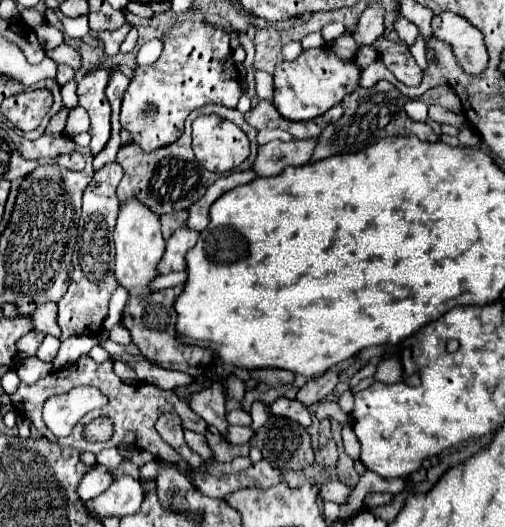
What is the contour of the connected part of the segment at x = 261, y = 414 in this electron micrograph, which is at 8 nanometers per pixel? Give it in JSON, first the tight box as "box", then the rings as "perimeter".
{"box":[250,401,270,433],"perimeter":[[[261,401],[253,403],[250,414],[252,417],[251,428],[255,433],[269,419],[269,412],[270,406],[268,404]]]}

